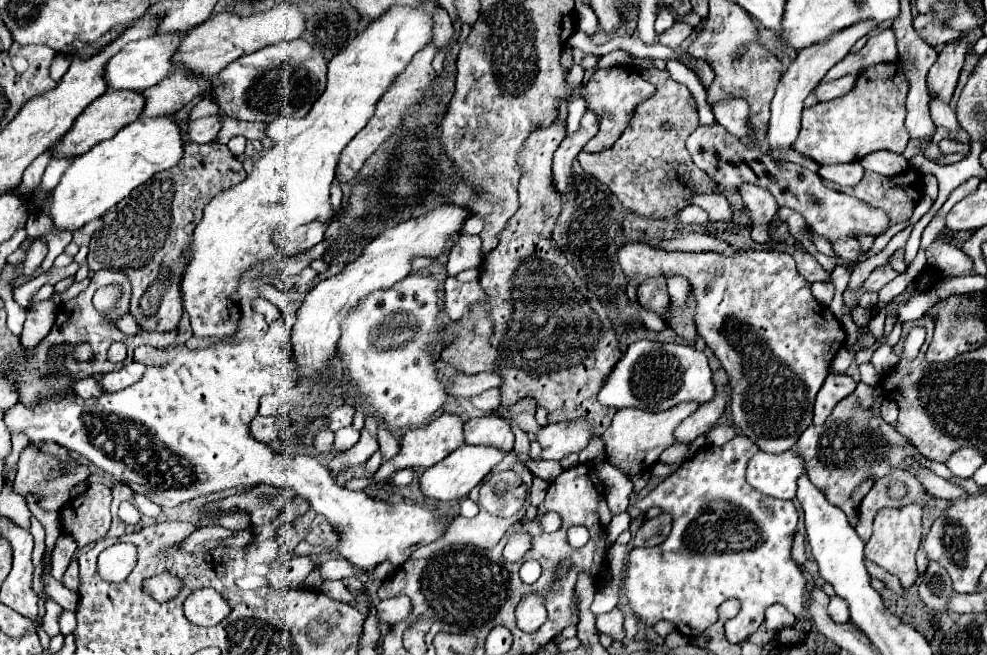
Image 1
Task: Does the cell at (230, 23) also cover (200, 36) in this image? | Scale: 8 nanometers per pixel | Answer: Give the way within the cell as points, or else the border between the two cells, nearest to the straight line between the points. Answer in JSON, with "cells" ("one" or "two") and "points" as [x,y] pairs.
{"cells":"one","points":[[215,31]]}

